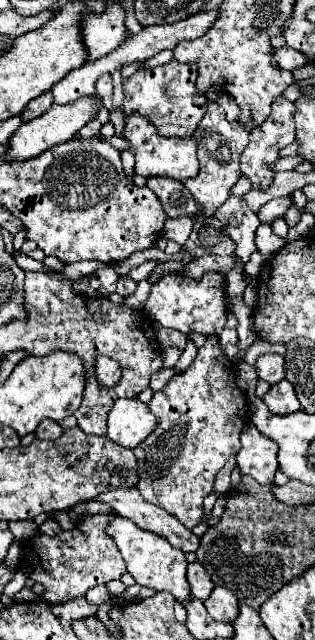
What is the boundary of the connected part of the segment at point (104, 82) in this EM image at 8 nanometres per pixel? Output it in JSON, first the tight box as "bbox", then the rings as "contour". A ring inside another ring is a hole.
{"bbox":[97,76,113,111],"contour":[[[101,76],[99,78],[99,82],[97,82],[97,94],[103,98],[104,107],[108,111],[112,111],[113,80],[111,80],[111,76]]]}

